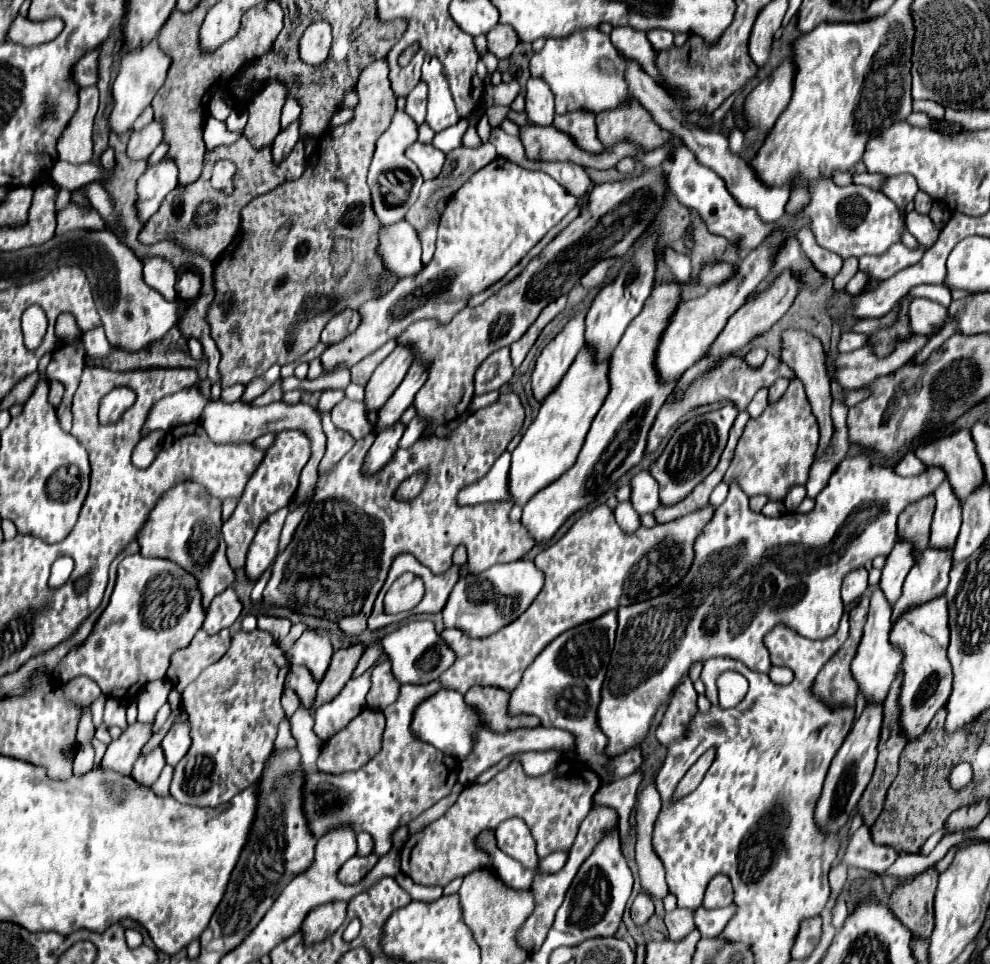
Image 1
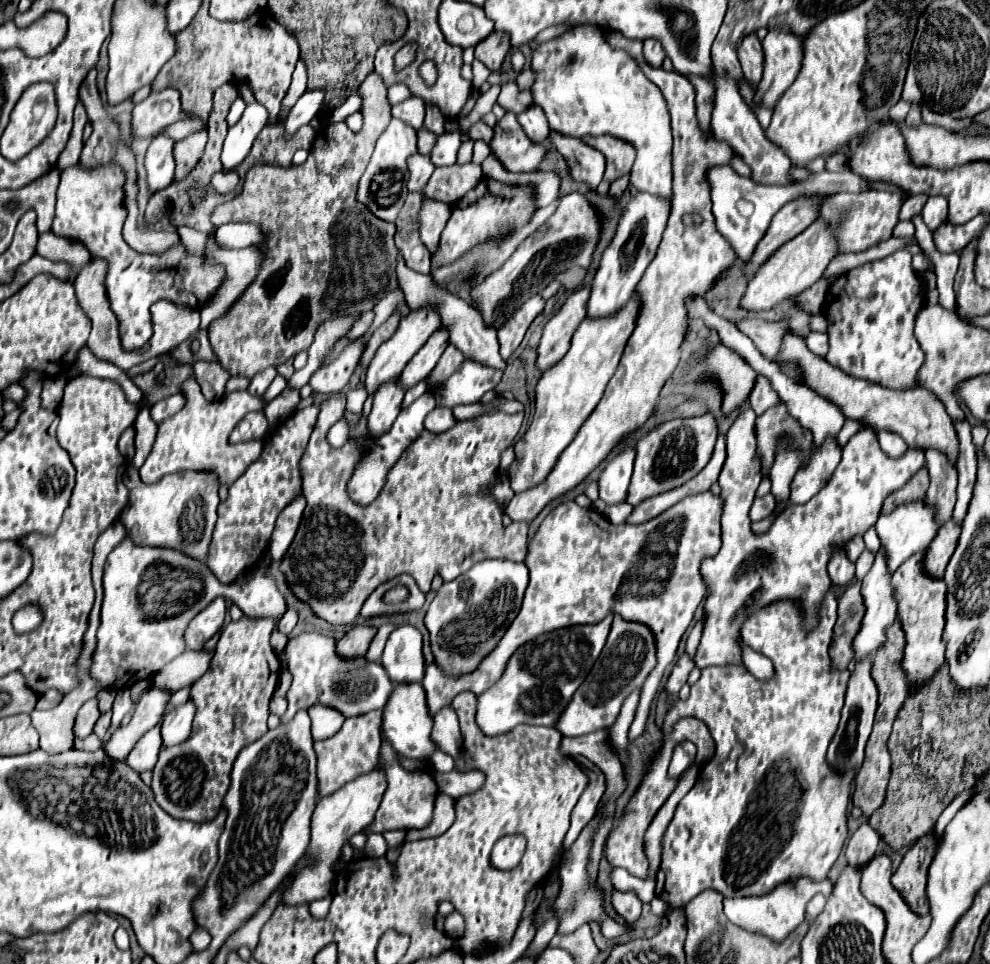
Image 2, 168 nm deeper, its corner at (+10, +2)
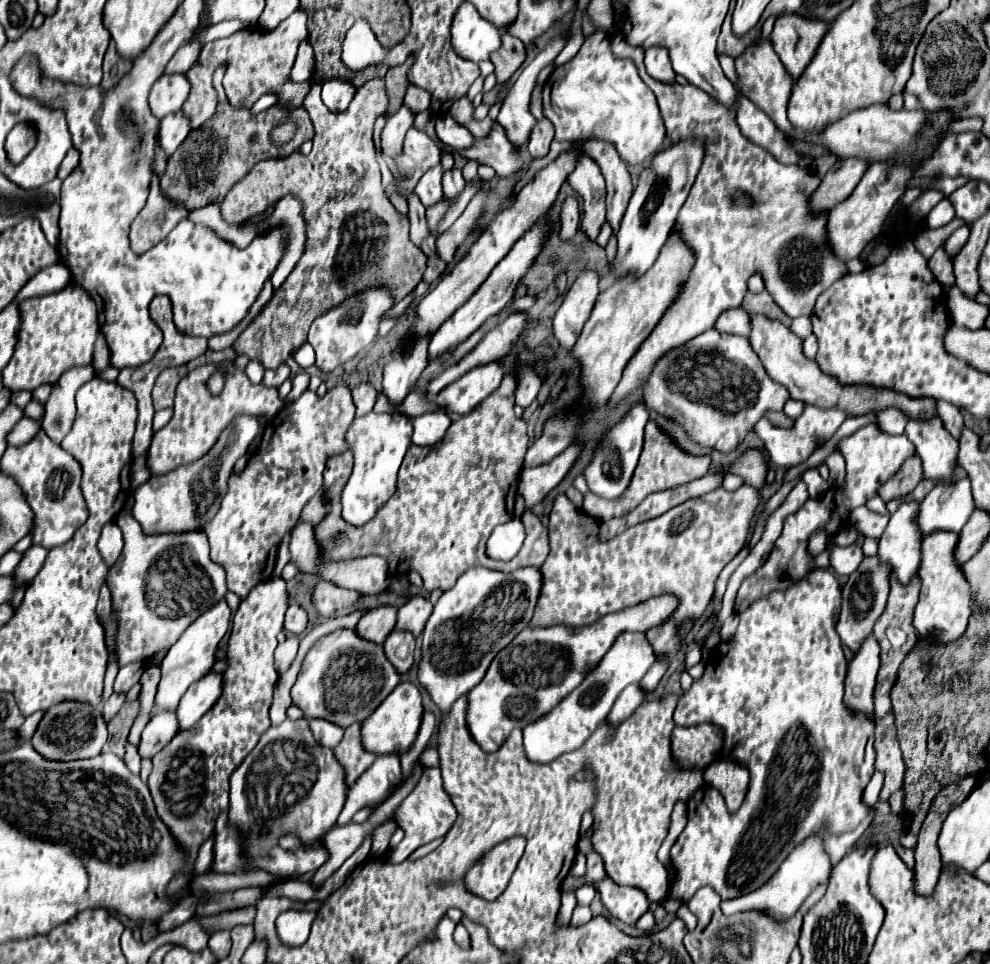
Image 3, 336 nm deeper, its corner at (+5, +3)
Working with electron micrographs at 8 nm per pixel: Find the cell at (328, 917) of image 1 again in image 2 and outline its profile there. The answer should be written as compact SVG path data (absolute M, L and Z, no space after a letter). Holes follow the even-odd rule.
M328 898L316 900L316 902L312 902L312 906L310 906L310 914L312 914L314 918L324 918L324 916L328 914L328 910L330 910L330 900L328 900Z

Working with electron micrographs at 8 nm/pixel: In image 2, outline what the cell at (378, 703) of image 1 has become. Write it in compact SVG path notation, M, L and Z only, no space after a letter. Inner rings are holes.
M298 634L288 640L286 648L280 652L280 660L292 672L294 680L286 694L288 710L280 718L282 724L288 724L296 710L308 708L312 702L328 702L332 708L344 712L346 718L360 716L370 710L382 710L392 694L392 682L388 680L380 662L366 662L364 658L342 660L334 654L334 640L322 634ZM344 680L344 690L342 690Z

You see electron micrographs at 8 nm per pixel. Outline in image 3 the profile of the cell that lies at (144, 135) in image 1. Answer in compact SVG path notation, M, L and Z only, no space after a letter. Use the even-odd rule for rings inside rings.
M165 73L161 75L149 95L151 111L157 119L163 119L169 113L177 113L189 95L189 79L183 73Z

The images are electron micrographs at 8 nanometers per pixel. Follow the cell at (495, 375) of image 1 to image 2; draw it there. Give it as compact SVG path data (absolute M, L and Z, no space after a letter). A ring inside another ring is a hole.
M464 362L460 370L456 370L444 388L436 392L436 402L440 406L458 406L458 404L472 404L478 402L490 388L502 380L502 370L492 370L480 362Z

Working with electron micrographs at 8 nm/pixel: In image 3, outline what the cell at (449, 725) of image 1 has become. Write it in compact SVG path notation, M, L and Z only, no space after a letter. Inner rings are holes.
M399 683L391 691L391 695L361 723L361 745L375 755L387 755L387 753L403 755L417 737L421 715L423 715L423 705L419 687L411 683Z

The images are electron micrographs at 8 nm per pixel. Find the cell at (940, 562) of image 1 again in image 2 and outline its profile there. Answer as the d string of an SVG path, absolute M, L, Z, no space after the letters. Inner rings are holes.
M952 520L944 524L936 538L930 542L930 546L924 550L924 570L932 574L932 578L942 578L946 564L956 548L960 536L960 526L956 526Z

